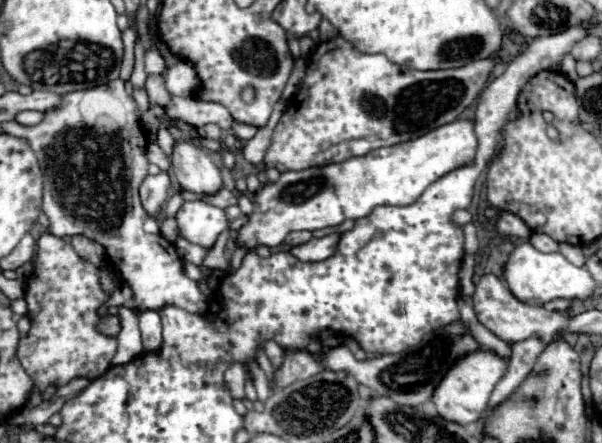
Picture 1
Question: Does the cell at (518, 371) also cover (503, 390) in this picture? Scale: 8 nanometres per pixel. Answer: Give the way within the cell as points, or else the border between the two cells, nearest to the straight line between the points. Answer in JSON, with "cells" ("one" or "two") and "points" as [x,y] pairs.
{"cells":"one","points":[[513,379]]}

